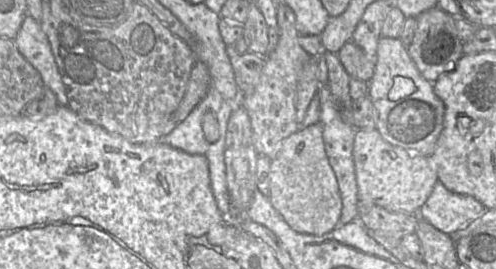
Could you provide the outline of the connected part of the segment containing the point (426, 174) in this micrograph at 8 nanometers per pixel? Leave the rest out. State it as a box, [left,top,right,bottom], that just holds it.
[353,129,438,215]

